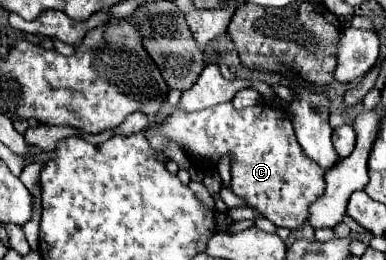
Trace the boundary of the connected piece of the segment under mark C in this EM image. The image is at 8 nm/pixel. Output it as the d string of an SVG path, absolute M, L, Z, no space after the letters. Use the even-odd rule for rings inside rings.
M231 103L195 113L177 111L169 115L163 125L153 123L145 135L165 161L163 147L171 141L177 141L183 151L195 159L219 161L223 155L231 153L231 191L277 227L295 229L303 225L307 221L309 205L323 195L323 169L303 153L289 115L267 103L243 111L237 111Z

